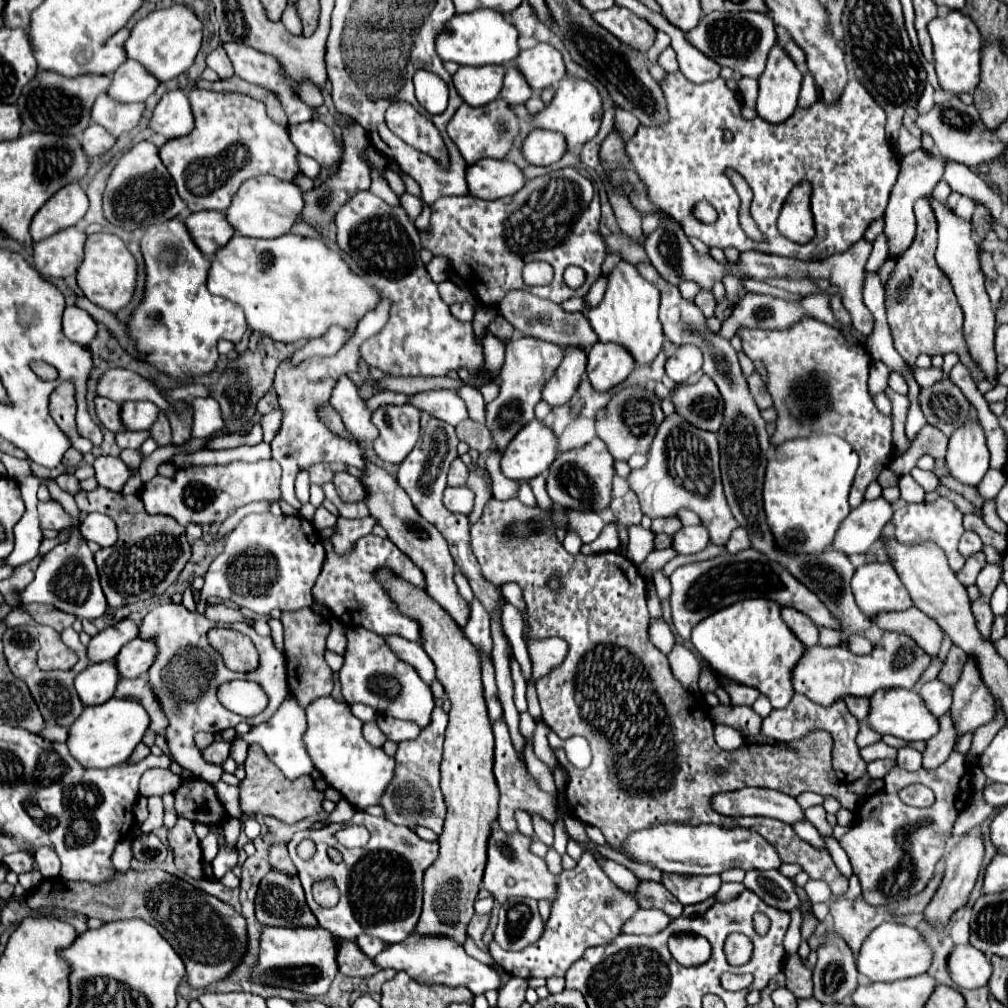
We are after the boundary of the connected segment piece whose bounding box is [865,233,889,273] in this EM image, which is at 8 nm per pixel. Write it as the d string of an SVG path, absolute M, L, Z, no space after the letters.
M879 235L877 239L875 239L875 243L873 243L873 253L871 253L871 257L869 257L869 261L867 261L867 271L871 271L871 273L877 273L879 271L879 267L883 265L883 261L889 257L889 245L887 245L887 235Z

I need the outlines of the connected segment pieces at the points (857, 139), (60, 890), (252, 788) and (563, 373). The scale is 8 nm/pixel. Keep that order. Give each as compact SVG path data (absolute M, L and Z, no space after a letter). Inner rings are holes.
M681 71L669 73L667 79L663 81L663 91L667 97L667 107L669 107L669 123L661 127L639 127L637 135L627 141L627 151L629 159L635 165L637 173L641 175L641 181L645 181L649 189L649 199L657 207L661 207L665 213L673 215L683 231L689 237L701 239L707 247L735 247L737 251L761 251L761 253L771 253L771 255L785 255L801 261L817 261L825 257L825 241L827 241L827 257L837 255L847 251L851 245L855 245L863 235L865 229L885 213L889 193L897 181L899 175L899 159L895 157L895 151L891 149L891 141L885 135L885 111L873 101L873 97L867 93L867 89L857 83L855 77L847 83L843 95L839 97L837 103L825 105L823 101L817 101L815 105L801 109L789 117L789 121L781 125L773 125L759 116L753 121L741 117L741 101L733 89L727 87L723 77L717 77L709 83L697 85L685 79ZM723 129L729 129L733 133L731 143L723 141ZM727 169L737 171L751 187L753 191L753 201L751 201L751 217L755 219L759 231L767 237L767 243L755 243L751 241L745 231L739 227L737 211L739 211L739 195L725 175ZM807 181L811 185L811 209L815 217L815 239L807 245L797 245L785 239L777 231L777 217L783 207L785 197L789 191ZM707 201L715 207L717 211L717 221L711 225L701 223L695 219L691 205Z
M129 869L125 873L115 871L115 875L109 881L103 883L87 883L87 881L71 881L67 883L61 877L43 879L33 891L27 893L27 905L29 907L65 907L75 913L83 913L87 917L97 917L103 921L117 921L117 919L143 919L157 927L157 931L171 943L171 947L179 953L187 967L187 979L195 989L205 989L207 985L213 985L217 981L223 981L231 975L231 971L243 961L243 955L247 951L247 923L243 915L239 915L231 905L195 889L183 879L177 879L161 869L147 869L147 871L135 871Z
M259 745L249 747L245 759L245 779L241 781L239 791L241 791L241 809L273 815L275 819L285 823L297 823L309 815L321 813L325 799L325 795L317 791L315 781L309 775L303 775L293 781L285 779L285 775L275 767L275 763L265 755L265 751Z
M565 347L565 357L557 367L555 375L545 383L541 395L551 407L567 403L577 391L581 377L587 367L587 353L581 347Z

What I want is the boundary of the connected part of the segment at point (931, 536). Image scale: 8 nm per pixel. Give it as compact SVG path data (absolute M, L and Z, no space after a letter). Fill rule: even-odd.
M939 497L933 503L913 503L913 505L905 505L901 509L897 509L893 513L891 523L895 525L895 539L901 543L919 543L919 541L933 541L937 543L947 559L949 559L949 567L953 571L959 571L965 563L965 559L961 557L961 553L957 551L957 543L959 537L963 535L963 513L955 507L953 501L949 501L947 497Z

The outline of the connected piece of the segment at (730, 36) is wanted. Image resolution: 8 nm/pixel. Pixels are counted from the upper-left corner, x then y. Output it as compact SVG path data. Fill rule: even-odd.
M709 13L701 19L701 23L687 33L687 39L707 57L717 61L723 67L731 67L741 77L753 77L759 79L759 75L765 69L765 61L773 45L777 43L775 37L775 23L767 15L755 15L755 13Z

